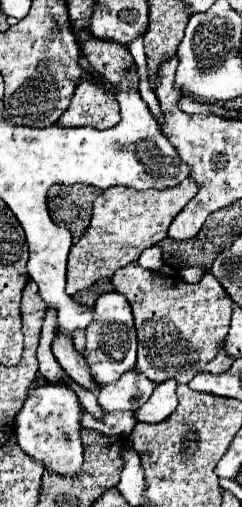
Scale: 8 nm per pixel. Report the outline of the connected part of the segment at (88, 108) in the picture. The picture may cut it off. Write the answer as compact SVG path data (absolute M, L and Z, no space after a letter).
M81 79L71 99L71 105L61 115L59 123L65 127L91 125L97 129L109 129L121 121L119 101L115 91L95 83L97 79Z

